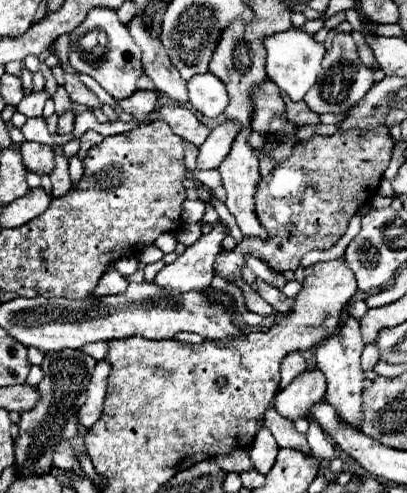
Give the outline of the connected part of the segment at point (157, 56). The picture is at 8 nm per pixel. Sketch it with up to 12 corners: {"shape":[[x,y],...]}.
{"shape":[[139,16],[127,28],[143,72],[159,92],[185,104],[187,82]]}

